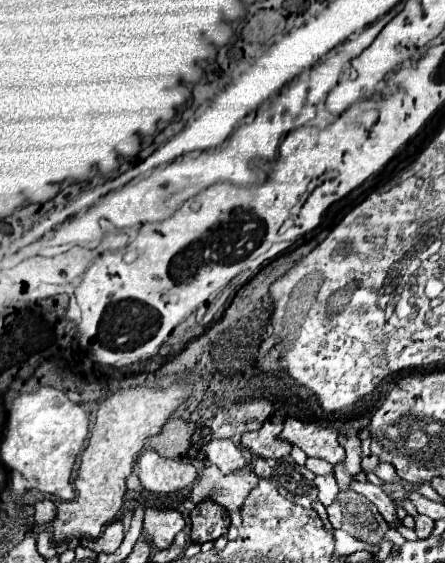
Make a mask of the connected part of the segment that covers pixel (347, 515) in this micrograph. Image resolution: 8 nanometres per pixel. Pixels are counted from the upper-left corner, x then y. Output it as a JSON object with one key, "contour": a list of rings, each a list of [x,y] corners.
{"contour":[[[352,490],[340,492],[336,502],[326,510],[334,530],[346,530],[350,536],[372,546],[384,544],[384,536],[390,530],[390,524],[386,524],[378,508],[362,494]]]}

